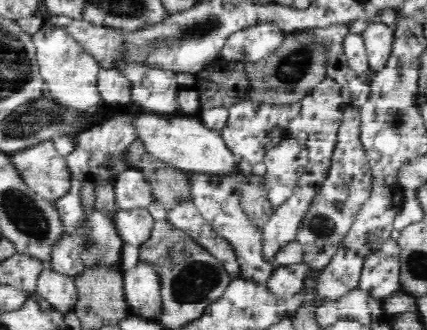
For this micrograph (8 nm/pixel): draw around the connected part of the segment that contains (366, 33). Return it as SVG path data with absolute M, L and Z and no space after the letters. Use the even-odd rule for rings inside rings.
M382 18L370 20L360 34L367 51L370 67L374 69L374 72L382 70L388 64L390 54L396 45L396 35L394 34L395 31Z

